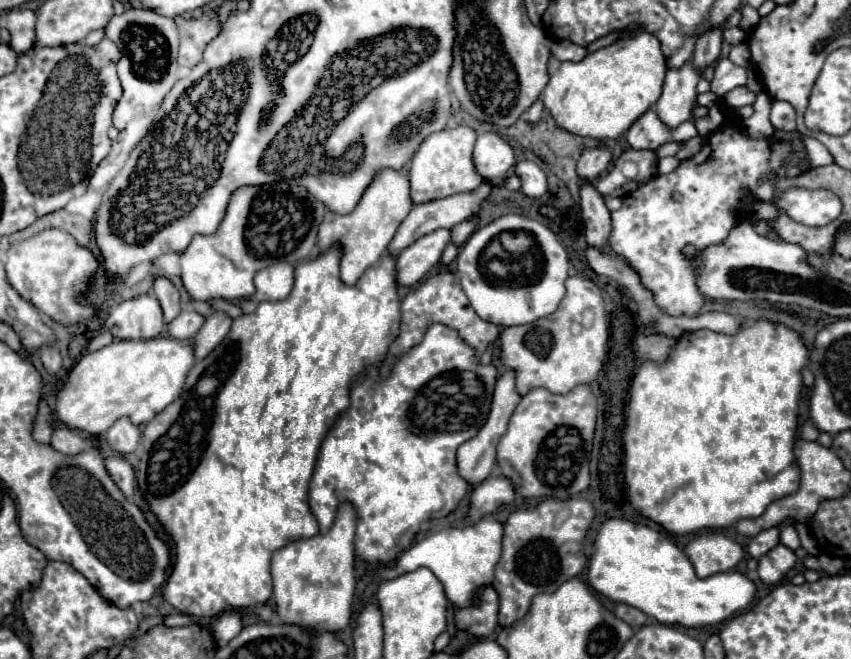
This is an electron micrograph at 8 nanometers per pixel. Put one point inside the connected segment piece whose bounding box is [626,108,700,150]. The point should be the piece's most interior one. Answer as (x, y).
(647, 132)

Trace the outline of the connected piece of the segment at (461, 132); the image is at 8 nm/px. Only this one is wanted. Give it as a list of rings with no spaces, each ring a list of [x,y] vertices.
[[[468,126],[458,128],[446,128],[436,134],[430,134],[414,154],[410,166],[408,166],[408,178],[410,178],[410,196],[414,204],[424,204],[440,198],[448,198],[452,194],[464,194],[478,190],[482,184],[482,178],[474,170],[472,162],[472,148],[476,142],[476,132]]]

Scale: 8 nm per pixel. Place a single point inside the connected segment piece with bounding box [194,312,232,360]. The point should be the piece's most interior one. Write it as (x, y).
(215, 329)

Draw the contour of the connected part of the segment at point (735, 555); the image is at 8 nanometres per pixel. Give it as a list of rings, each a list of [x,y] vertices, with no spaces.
[[[708,531],[698,535],[686,546],[696,576],[708,578],[712,574],[734,570],[742,560],[742,548],[721,531]]]

